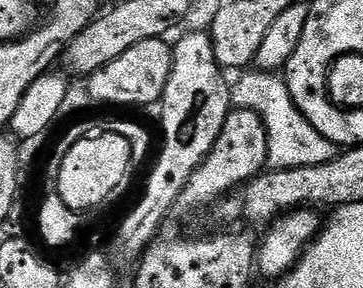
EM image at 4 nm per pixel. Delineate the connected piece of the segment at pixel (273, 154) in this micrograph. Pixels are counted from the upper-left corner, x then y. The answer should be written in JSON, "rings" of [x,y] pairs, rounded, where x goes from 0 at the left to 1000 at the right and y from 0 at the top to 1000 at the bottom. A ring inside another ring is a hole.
{"rings":[[[683,247],[658,281],[645,281],[636,344],[647,375],[697,382],[730,424],[730,451],[741,479],[741,535],[736,583],[771,597],[829,576],[884,576],[928,538],[928,507],[906,493],[818,382],[807,340],[796,326],[796,299],[777,260],[755,250]]]}

